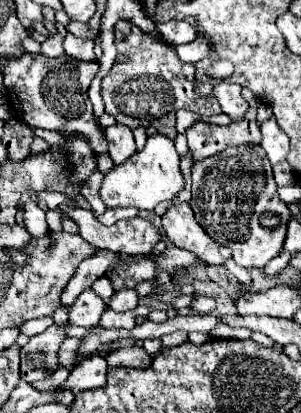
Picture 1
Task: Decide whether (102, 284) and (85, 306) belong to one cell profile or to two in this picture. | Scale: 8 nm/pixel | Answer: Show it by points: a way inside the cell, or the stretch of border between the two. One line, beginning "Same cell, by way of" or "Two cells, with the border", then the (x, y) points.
Two cells, with the border (91, 290), (94, 290), (96, 292), (96, 295), (98, 295), (98, 297), (101, 297), (108, 305)

